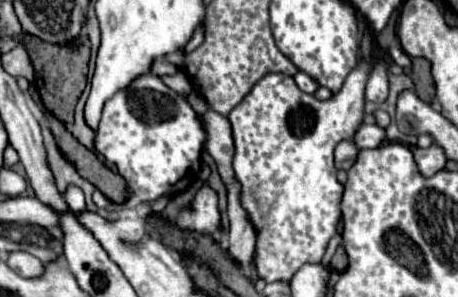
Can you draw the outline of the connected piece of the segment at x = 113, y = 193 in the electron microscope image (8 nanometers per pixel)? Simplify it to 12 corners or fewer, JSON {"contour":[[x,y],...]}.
{"contour":[[46,117],[64,159],[110,201],[130,197],[126,181]]}

